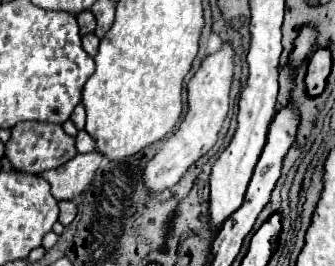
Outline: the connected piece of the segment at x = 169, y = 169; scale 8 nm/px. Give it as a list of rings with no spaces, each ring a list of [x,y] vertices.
[[[224,42],[222,48],[210,54],[194,78],[188,82],[188,114],[178,126],[178,130],[164,142],[162,150],[146,164],[144,182],[148,190],[160,192],[174,186],[182,174],[212,146],[218,142],[218,134],[230,110],[230,88],[234,78],[234,46],[232,42]]]

